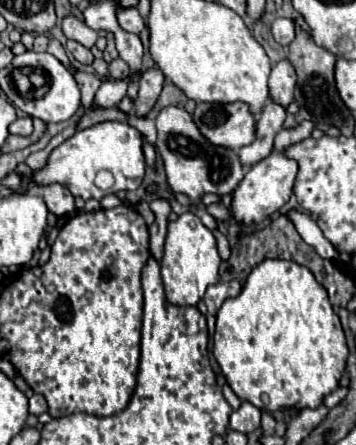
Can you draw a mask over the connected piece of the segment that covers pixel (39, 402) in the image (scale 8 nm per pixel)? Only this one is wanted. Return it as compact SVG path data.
M32 395L32 397L30 397L30 413L32 413L32 415L40 415L40 413L44 413L44 411L48 411L46 399L44 399L42 395Z

